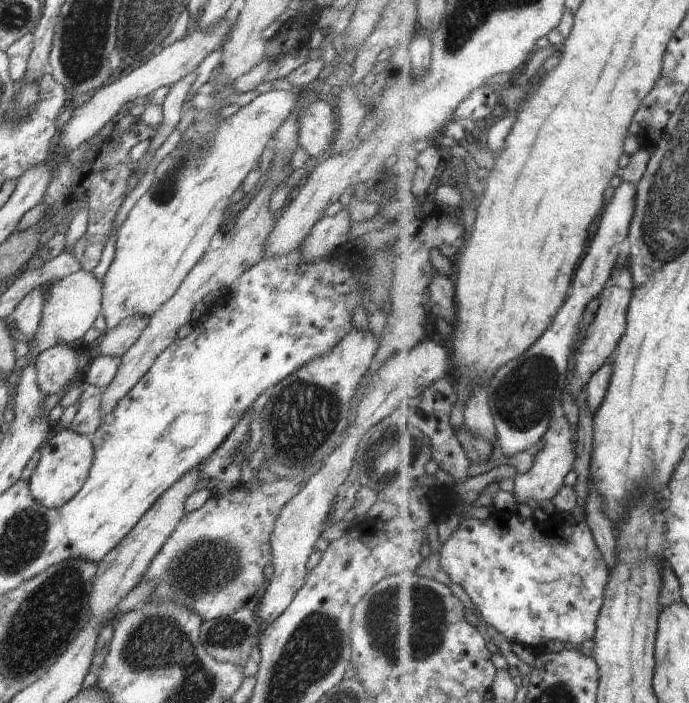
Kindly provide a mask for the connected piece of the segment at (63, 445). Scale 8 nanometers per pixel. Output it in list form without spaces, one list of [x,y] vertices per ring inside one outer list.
[[[56,428],[41,450],[41,458],[34,473],[29,478],[29,489],[42,506],[57,509],[65,505],[82,488],[88,478],[94,460],[91,438],[73,430]]]

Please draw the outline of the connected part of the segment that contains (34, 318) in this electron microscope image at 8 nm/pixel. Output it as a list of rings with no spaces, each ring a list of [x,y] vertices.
[[[41,287],[34,288],[18,303],[12,313],[13,329],[22,332],[26,342],[34,340],[37,328],[40,326],[44,303],[45,292]]]

